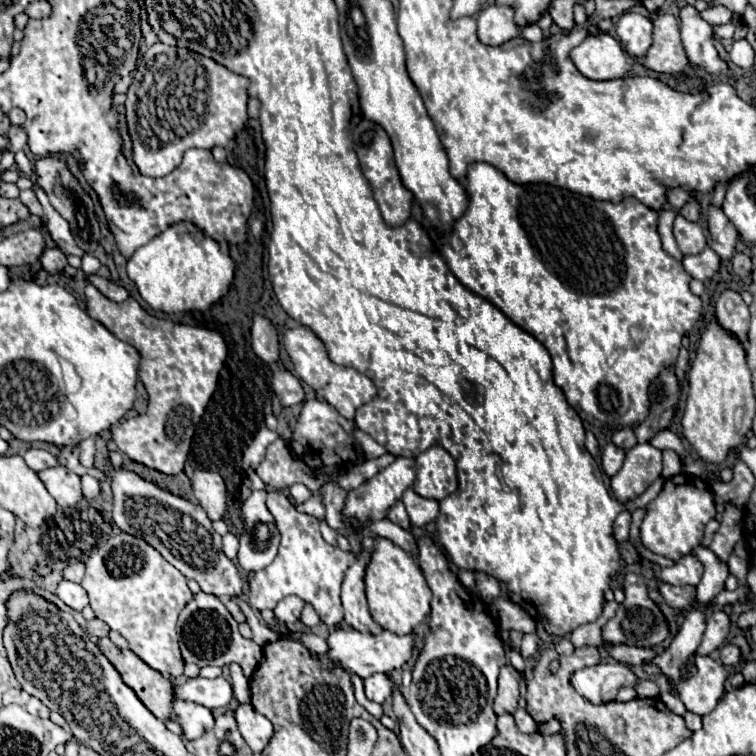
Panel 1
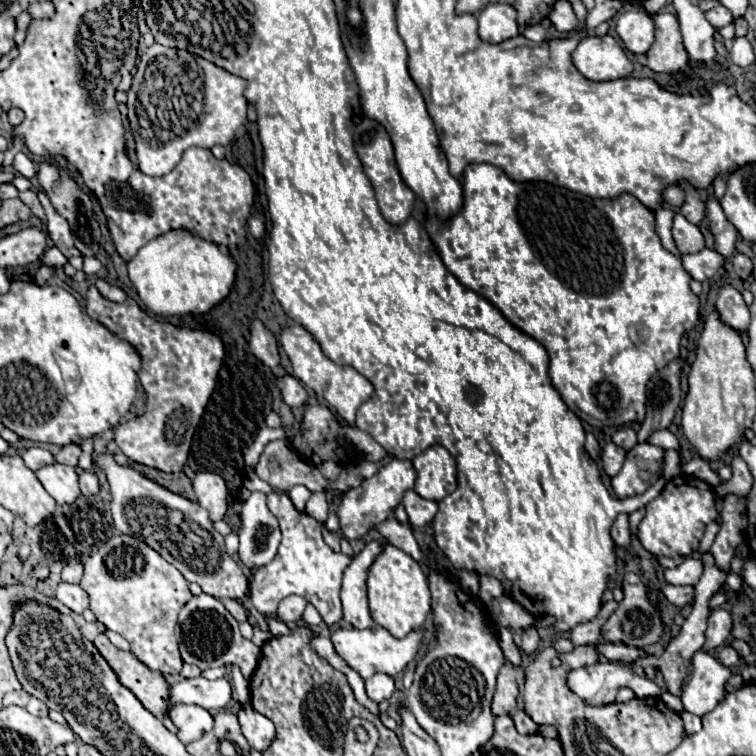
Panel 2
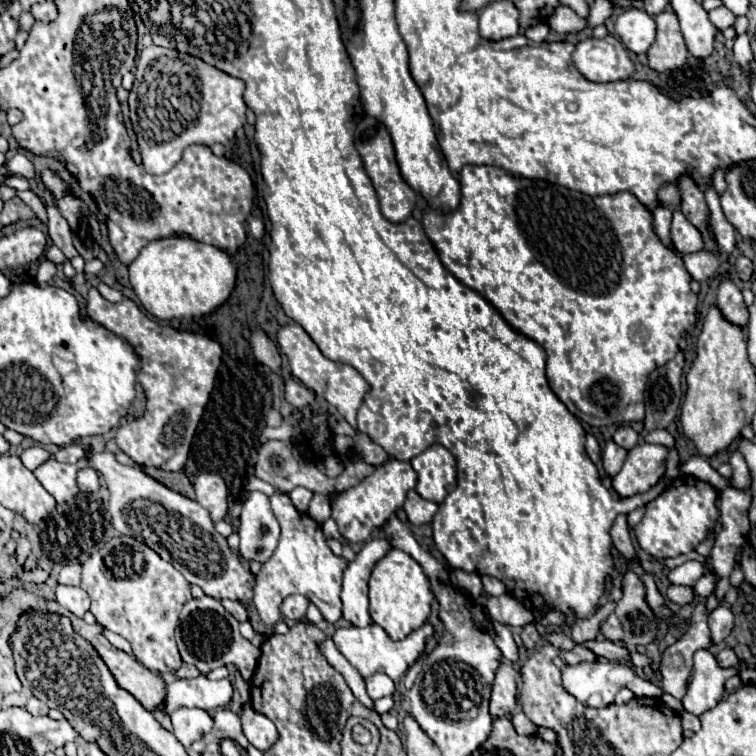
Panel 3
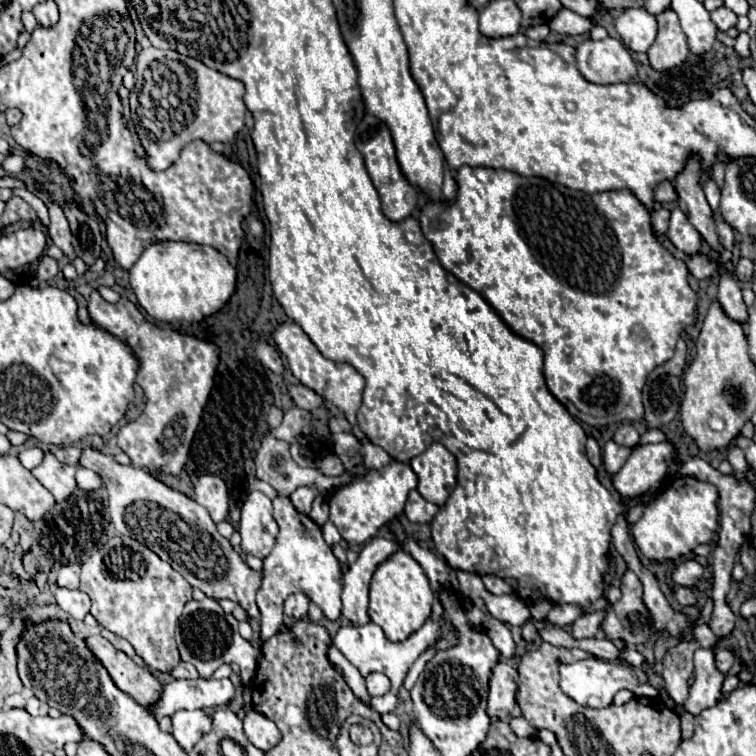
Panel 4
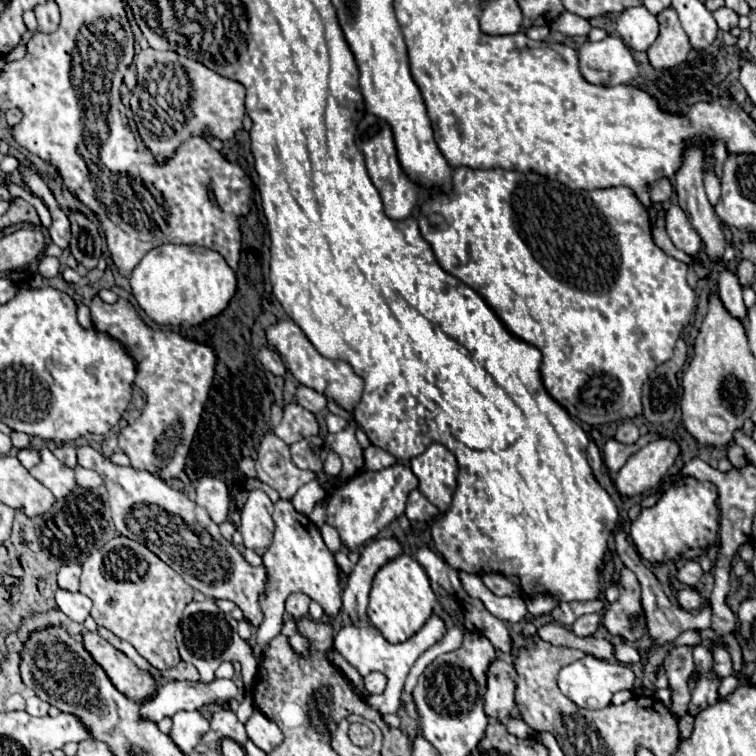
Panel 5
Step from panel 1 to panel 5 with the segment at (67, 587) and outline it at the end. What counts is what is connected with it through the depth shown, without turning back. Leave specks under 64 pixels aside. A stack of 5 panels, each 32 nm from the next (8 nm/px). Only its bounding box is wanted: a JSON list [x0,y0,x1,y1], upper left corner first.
[56,590,92,624]

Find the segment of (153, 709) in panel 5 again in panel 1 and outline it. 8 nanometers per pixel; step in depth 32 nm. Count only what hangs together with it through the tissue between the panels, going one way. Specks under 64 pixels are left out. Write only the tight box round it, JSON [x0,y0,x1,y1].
[174,676,234,710]

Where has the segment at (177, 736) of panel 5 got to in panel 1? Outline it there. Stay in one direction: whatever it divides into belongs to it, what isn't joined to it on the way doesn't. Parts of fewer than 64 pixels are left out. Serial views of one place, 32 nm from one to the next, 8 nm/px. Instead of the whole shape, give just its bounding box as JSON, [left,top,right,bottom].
[172,700,214,740]

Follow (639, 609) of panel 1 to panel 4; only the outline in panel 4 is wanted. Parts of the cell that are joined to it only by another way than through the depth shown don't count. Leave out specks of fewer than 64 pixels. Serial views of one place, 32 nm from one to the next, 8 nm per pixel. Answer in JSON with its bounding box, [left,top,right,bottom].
[602,570,652,644]

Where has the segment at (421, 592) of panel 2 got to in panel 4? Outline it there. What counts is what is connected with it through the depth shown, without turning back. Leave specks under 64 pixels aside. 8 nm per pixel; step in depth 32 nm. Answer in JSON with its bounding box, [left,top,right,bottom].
[368,550,434,642]

